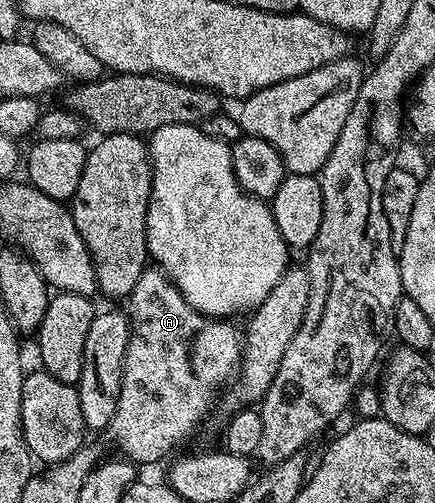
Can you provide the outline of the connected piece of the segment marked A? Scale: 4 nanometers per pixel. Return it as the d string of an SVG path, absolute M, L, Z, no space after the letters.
M157 265L146 266L139 281L135 281L135 289L127 300L127 314L129 340L119 389L119 405L103 435L121 450L118 452L130 463L144 465L149 455L165 455L175 450L184 439L192 437L193 430L212 409L221 386L238 374L242 364L243 335L239 327L237 329L233 324L236 322L214 319L212 315L195 310Z

